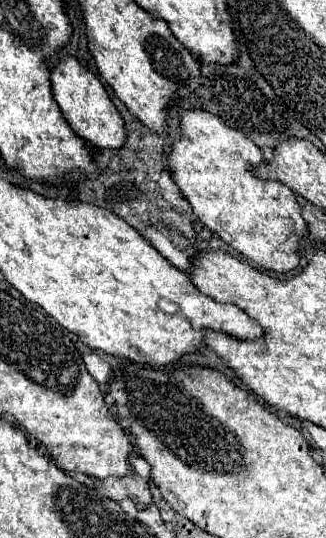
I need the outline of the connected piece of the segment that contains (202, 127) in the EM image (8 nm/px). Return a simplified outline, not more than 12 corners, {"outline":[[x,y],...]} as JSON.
{"outline":[[182,111],[168,169],[194,215],[256,265],[296,269],[308,233],[258,145]]}

